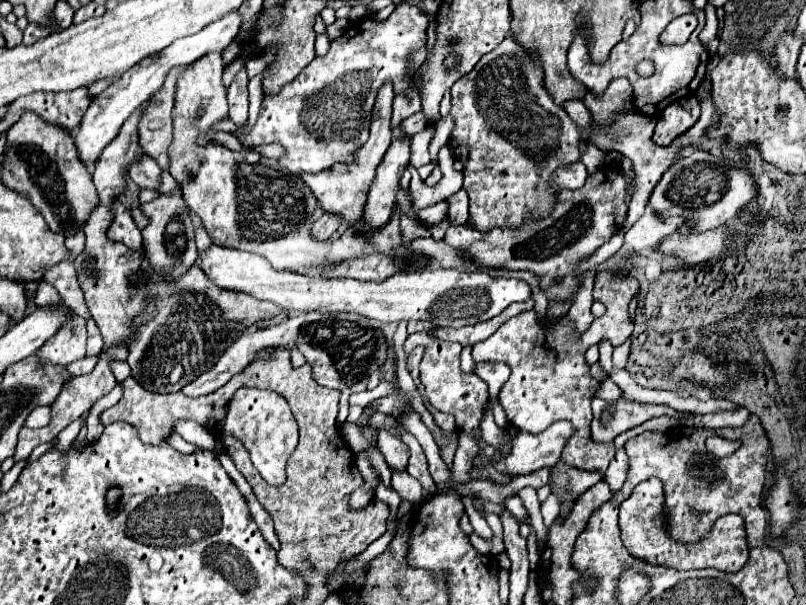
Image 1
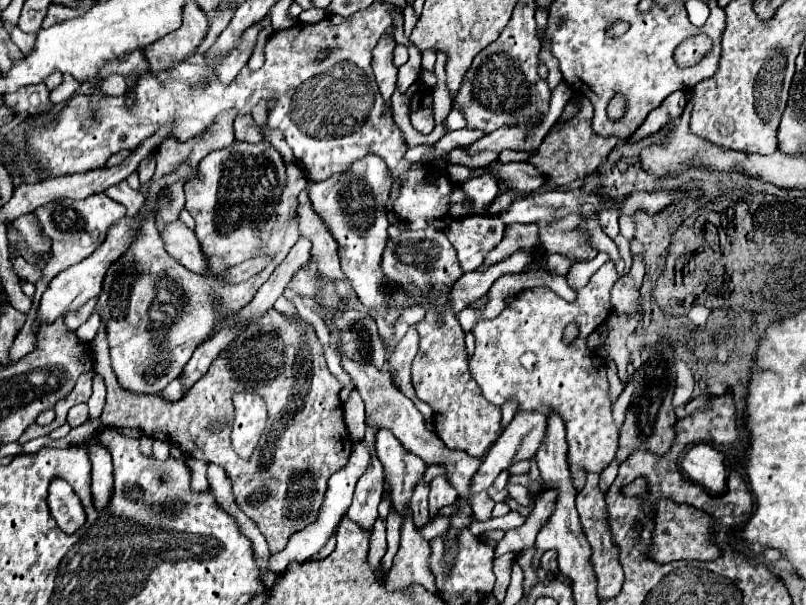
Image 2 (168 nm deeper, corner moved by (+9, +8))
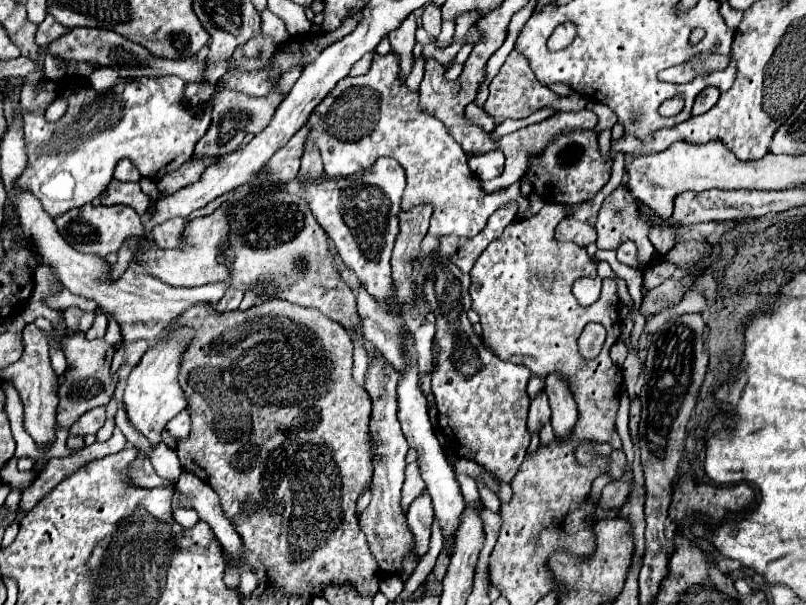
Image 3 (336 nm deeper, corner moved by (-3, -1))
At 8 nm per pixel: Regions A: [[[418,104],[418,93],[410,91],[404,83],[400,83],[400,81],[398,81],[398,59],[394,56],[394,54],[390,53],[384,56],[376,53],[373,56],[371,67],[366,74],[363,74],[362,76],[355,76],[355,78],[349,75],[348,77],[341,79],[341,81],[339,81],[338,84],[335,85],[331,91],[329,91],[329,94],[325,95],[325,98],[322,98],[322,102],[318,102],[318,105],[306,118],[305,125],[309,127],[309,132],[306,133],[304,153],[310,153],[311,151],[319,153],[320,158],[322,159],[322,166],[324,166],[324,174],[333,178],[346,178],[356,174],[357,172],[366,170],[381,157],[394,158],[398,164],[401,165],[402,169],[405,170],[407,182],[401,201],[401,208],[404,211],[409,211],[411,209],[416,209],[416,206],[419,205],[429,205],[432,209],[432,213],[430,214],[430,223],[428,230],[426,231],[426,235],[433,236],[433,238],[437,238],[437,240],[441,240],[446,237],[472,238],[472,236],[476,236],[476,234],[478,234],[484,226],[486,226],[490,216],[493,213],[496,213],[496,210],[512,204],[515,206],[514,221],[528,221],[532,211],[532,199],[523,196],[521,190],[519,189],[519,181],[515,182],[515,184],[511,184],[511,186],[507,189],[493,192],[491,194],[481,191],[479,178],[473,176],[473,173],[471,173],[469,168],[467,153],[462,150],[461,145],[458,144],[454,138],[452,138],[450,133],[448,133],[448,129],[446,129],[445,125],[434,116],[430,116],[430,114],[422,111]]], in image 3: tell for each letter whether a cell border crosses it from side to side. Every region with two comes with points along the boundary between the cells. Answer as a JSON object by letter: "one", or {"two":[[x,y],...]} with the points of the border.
{"A":"one"}

